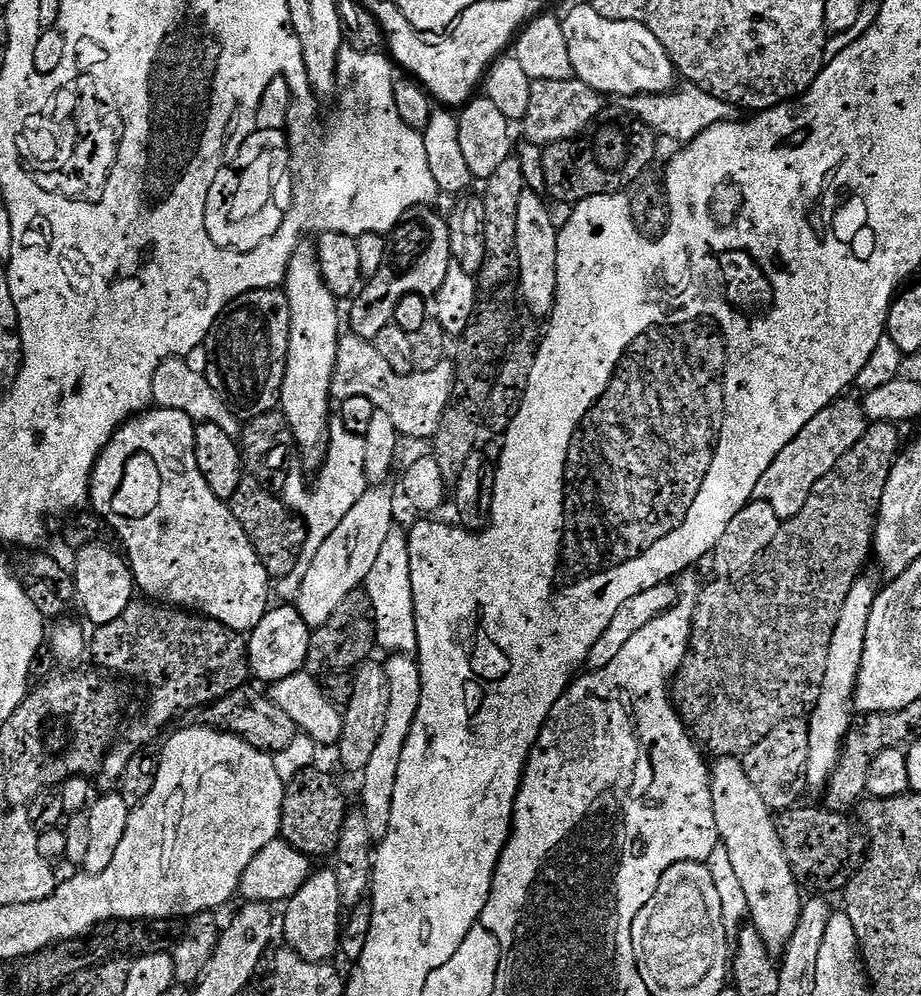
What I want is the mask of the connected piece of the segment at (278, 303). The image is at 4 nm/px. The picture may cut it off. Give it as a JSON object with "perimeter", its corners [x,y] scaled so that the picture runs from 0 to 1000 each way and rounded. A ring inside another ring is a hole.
{"perimeter":[[[298,288],[264,293],[230,324],[230,332],[219,346],[230,365],[220,367],[219,373],[253,414],[287,418],[303,407],[314,347],[315,315],[308,292]]]}

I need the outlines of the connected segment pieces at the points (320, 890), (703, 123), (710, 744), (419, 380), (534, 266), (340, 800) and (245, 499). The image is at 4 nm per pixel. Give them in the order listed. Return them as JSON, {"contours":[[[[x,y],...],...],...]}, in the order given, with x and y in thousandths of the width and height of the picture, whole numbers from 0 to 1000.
{"contours":[[[[360,871],[340,874],[333,885],[311,906],[308,916],[308,944],[314,953],[328,962],[346,968],[359,965],[369,948],[369,920],[366,887]]],[[[750,86],[735,87],[723,93],[706,93],[704,95],[672,97],[672,111],[676,115],[695,120],[702,129],[707,129],[713,138],[726,137],[730,141],[746,143],[758,139],[771,127],[783,124],[786,120],[800,119],[800,109],[794,104],[775,98],[775,94],[767,94],[767,90]]],[[[944,425],[933,444],[914,456],[908,467],[882,489],[875,508],[848,525],[840,544],[836,544],[811,577],[798,584],[773,580],[760,599],[755,599],[751,642],[747,644],[747,655],[738,672],[730,680],[727,698],[738,723],[765,756],[774,755],[777,761],[807,760],[850,723],[872,720],[890,700],[895,684],[893,667],[871,665],[871,637],[875,637],[871,629],[871,598],[879,598],[886,592],[886,580],[903,580],[903,572],[923,568],[916,562],[940,562],[948,553],[949,523],[964,473],[975,461],[977,433],[972,426]]],[[[381,333],[372,336],[369,341],[367,355],[365,356],[365,374],[360,383],[360,398],[364,403],[370,404],[382,399],[398,400],[404,404],[408,412],[415,412],[425,418],[429,430],[435,439],[450,440],[452,442],[467,442],[474,434],[482,412],[486,409],[495,389],[497,371],[494,364],[486,359],[478,362],[468,371],[448,371],[441,377],[432,376],[409,351],[405,342],[395,341]]],[[[570,191],[562,199],[562,219],[560,220],[560,268],[559,272],[562,274],[562,281],[565,277],[565,297],[569,300],[569,305],[582,317],[591,317],[590,319],[598,318],[599,309],[604,306],[604,264],[606,263],[606,239],[608,238],[606,232],[606,225],[599,222],[599,217],[595,214],[595,209],[591,206],[592,198],[582,193]]],[[[338,769],[309,786],[304,817],[305,842],[336,861],[357,860],[365,853],[372,824],[378,816],[376,803],[359,779]]],[[[265,480],[250,503],[258,528],[267,532],[267,540],[276,548],[284,568],[289,568],[292,579],[305,580],[320,568],[334,536],[329,522],[308,506],[308,503],[294,489],[280,482]]]]}

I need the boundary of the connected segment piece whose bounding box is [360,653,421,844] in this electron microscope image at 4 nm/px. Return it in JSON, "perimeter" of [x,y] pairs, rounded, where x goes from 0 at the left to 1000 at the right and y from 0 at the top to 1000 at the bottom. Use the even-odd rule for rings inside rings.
{"perimeter":[[[427,656],[417,665],[417,673],[422,693],[422,707],[419,722],[413,741],[404,758],[392,773],[391,808],[392,817],[397,825],[397,833],[405,846],[412,846],[422,833],[423,806],[427,805],[428,786],[435,764],[436,749],[444,739],[445,729],[453,719],[454,709],[457,707],[457,677],[455,666],[442,656]]]}

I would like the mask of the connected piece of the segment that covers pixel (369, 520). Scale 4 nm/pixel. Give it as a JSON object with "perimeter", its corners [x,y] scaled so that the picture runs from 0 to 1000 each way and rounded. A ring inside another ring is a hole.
{"perimeter":[[[402,488],[363,531],[363,536],[358,536],[358,540],[346,549],[345,556],[341,557],[341,562],[319,597],[319,608],[326,613],[327,620],[334,626],[336,632],[351,629],[354,620],[358,620],[358,616],[367,612],[367,604],[371,604],[376,596],[388,593],[394,587],[415,552],[415,544],[419,544],[427,532],[425,492],[421,488]]]}

